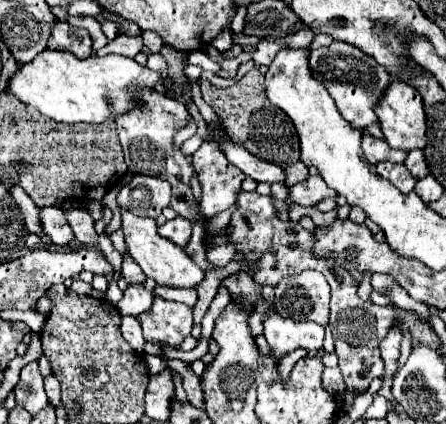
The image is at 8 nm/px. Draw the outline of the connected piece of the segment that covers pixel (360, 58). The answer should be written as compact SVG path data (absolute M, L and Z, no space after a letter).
M333 41L329 47L311 51L309 67L311 67L313 79L317 79L325 85L325 89L335 99L339 113L349 121L349 125L353 125L353 129L365 129L373 123L379 123L377 115L375 115L375 107L379 105L389 83L395 79L393 73L389 73L385 67L377 65L377 61L373 61L373 57L363 53L355 45L349 45L343 41Z

